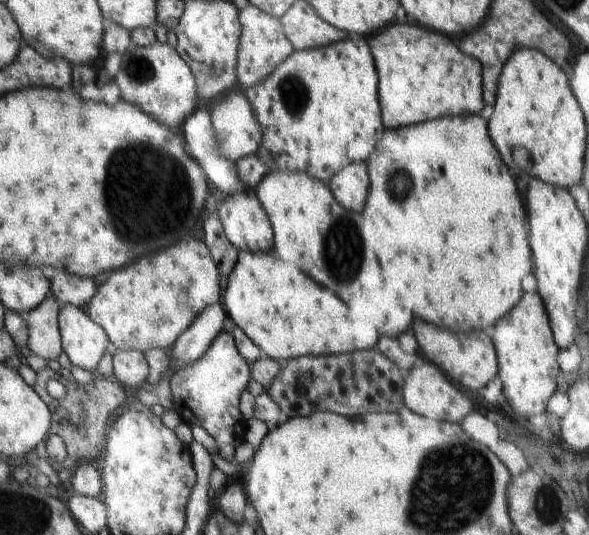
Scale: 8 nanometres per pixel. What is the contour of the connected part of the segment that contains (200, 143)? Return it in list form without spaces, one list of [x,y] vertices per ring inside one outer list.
[[[202,108],[194,110],[184,121],[181,129],[187,149],[196,158],[196,162],[200,163],[202,172],[220,197],[246,189],[238,180],[234,162],[218,152],[218,141],[212,128],[211,113],[208,110]]]

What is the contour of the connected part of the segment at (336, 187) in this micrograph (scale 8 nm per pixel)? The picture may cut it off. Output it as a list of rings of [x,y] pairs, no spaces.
[[[352,162],[339,170],[328,182],[332,196],[344,210],[360,214],[368,198],[368,170],[366,162]]]

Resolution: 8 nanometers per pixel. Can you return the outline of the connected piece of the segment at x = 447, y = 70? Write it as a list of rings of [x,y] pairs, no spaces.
[[[390,24],[386,30],[374,34],[370,38],[370,48],[374,50],[376,70],[378,70],[378,94],[380,94],[380,106],[382,106],[382,122],[385,130],[396,130],[418,122],[428,122],[436,118],[446,116],[472,116],[480,114],[484,109],[482,98],[482,68],[480,62],[472,56],[466,56],[450,42],[450,38],[436,34],[432,30],[410,26],[410,24]]]

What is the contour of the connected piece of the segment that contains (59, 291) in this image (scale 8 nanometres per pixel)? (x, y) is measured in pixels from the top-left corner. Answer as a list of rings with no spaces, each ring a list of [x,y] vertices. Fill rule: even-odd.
[[[58,270],[56,276],[50,279],[50,296],[56,298],[61,305],[73,304],[82,307],[89,304],[98,290],[94,278],[80,277],[70,274],[69,271]]]

